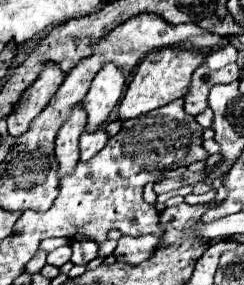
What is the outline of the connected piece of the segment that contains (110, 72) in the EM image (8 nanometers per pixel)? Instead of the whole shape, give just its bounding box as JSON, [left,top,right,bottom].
[84,63,124,131]

